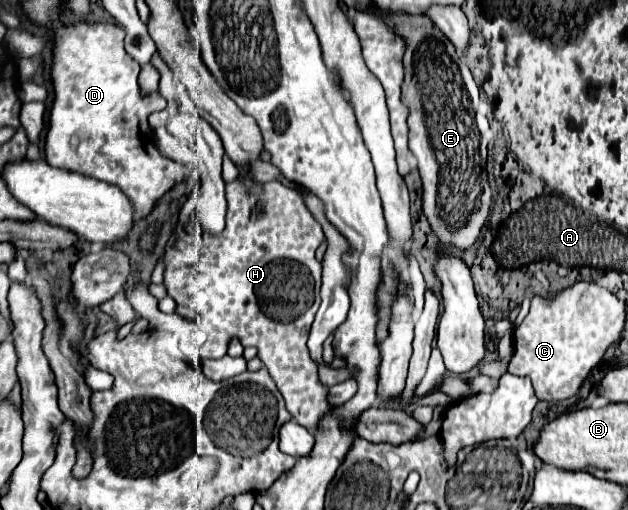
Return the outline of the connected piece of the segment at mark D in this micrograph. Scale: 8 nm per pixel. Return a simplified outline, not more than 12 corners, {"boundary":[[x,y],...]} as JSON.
{"boundary":[[115,24],[57,32],[45,160],[145,218],[193,168],[165,158]]}

